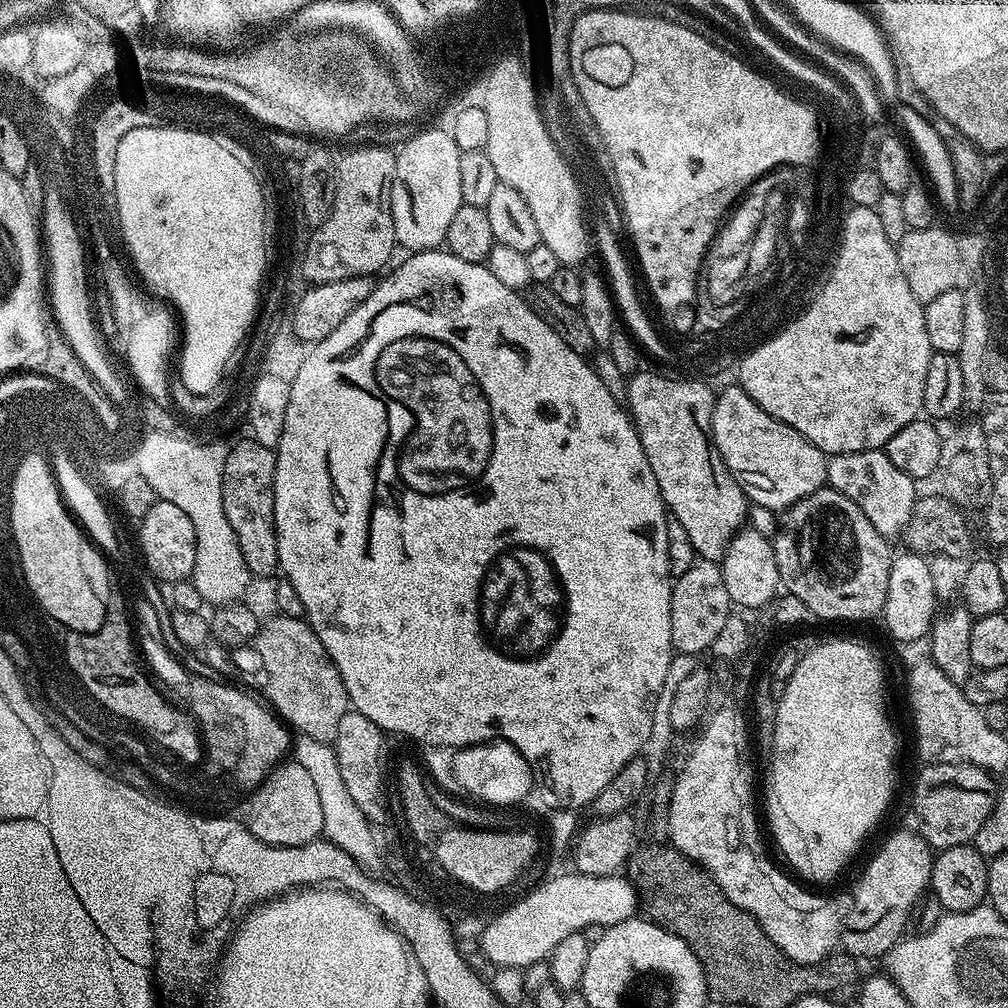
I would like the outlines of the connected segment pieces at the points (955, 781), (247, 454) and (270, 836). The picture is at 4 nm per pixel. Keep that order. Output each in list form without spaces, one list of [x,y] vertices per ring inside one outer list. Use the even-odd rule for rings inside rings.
[[[930,764],[921,769],[912,792],[912,808],[924,841],[933,850],[972,844],[982,822],[994,810],[998,784],[992,781],[993,773],[973,764]]]
[[[243,444],[236,448],[228,463],[228,473],[223,474],[222,502],[226,510],[226,519],[234,529],[234,538],[238,538],[238,550],[246,562],[252,576],[272,576],[279,569],[278,538],[274,522],[274,474],[276,473],[275,451],[264,451],[256,444]]]
[[[281,762],[265,778],[265,784],[252,795],[246,808],[247,827],[264,844],[272,848],[302,846],[311,840],[321,839],[322,801],[309,772],[295,762]]]

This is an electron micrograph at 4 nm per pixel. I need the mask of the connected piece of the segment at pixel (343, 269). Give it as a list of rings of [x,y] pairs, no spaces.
[[[391,147],[384,148],[356,148],[353,152],[338,155],[338,175],[336,181],[338,186],[334,188],[334,211],[332,211],[332,219],[328,219],[328,224],[316,233],[315,240],[312,241],[312,247],[308,250],[307,263],[304,264],[304,272],[311,280],[331,280],[340,276],[372,276],[376,271],[387,262],[392,256],[392,251],[397,251],[396,235],[394,234],[394,218],[392,217],[392,207],[390,206],[390,194],[392,193],[392,175],[394,174],[394,166],[396,165],[396,152]]]

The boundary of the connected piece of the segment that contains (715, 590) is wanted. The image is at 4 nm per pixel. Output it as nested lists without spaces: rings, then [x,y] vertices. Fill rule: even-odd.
[[[696,559],[686,574],[675,577],[672,585],[670,634],[673,649],[695,658],[700,656],[699,652],[707,653],[733,612],[734,605],[730,594],[726,594],[720,564],[715,560]]]

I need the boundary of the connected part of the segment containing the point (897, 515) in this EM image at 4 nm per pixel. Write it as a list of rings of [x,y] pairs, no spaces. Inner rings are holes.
[[[875,448],[865,452],[851,452],[828,456],[827,487],[838,494],[846,494],[870,522],[874,522],[874,530],[889,538],[899,537],[910,522],[910,514],[918,499],[917,481],[912,480],[894,462],[890,462],[887,451]]]

